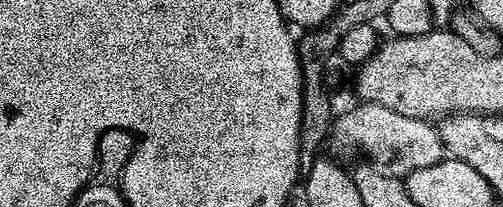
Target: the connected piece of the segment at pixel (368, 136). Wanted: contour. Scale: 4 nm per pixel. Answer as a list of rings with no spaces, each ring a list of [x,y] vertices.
[[[367,102],[357,103],[357,108],[344,112],[335,117],[330,131],[330,144],[341,148],[344,152],[361,152],[367,163],[377,168],[387,176],[409,176],[414,170],[422,170],[426,166],[434,166],[440,160],[445,159],[444,144],[440,140],[439,131],[427,120],[415,120],[406,114],[398,114],[398,110],[386,110],[386,106],[369,104]]]

